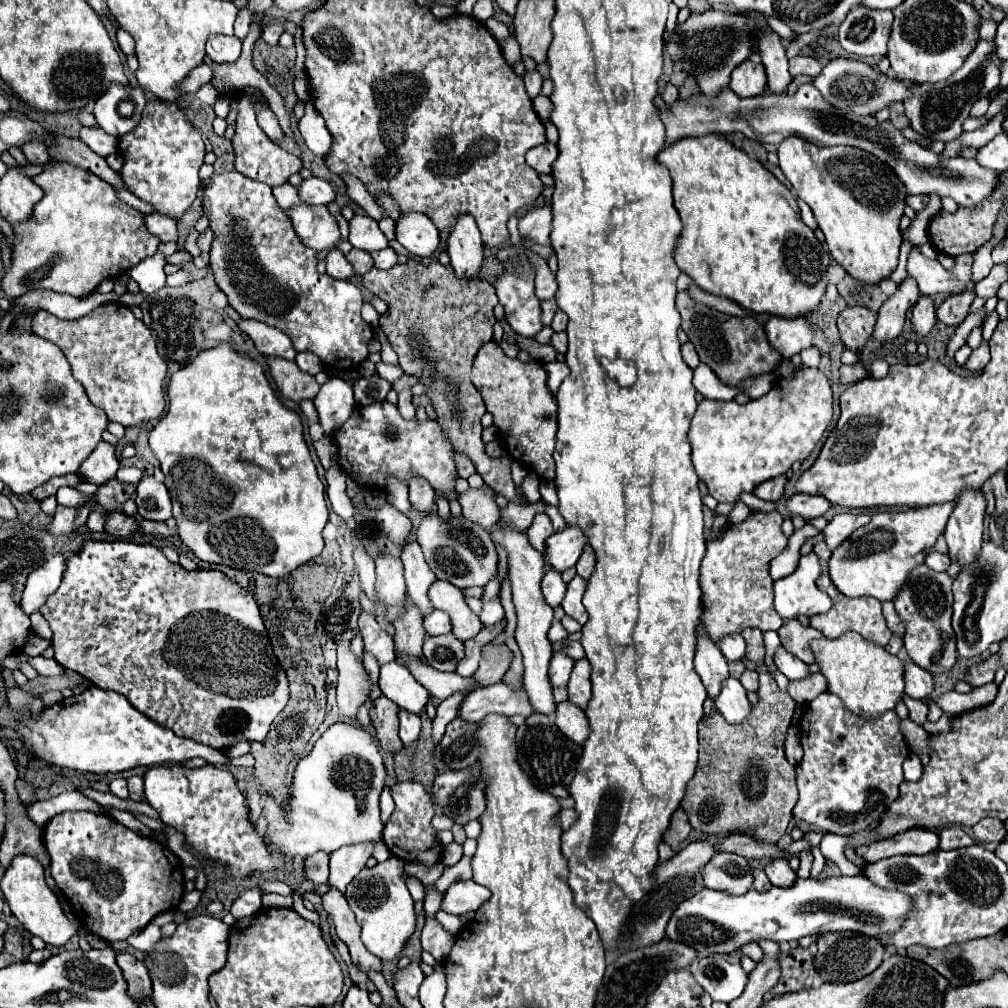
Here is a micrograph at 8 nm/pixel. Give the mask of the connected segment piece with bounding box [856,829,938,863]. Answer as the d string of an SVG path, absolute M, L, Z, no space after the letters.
M908 829L900 835L892 835L888 839L862 845L856 849L856 855L868 863L876 863L892 855L924 855L936 849L938 849L938 835L934 831Z

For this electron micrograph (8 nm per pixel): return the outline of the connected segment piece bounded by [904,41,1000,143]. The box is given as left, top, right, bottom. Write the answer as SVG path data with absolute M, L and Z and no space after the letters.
M978 41L976 49L968 55L960 71L956 71L950 79L946 79L944 83L914 85L914 97L904 101L904 111L910 121L910 127L924 137L938 139L944 143L960 137L962 123L968 119L974 101L986 97L1000 83L1000 67L998 67L1000 59L992 53L994 53L994 43Z

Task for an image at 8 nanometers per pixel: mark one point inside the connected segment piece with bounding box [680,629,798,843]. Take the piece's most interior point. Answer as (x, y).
(743, 782)

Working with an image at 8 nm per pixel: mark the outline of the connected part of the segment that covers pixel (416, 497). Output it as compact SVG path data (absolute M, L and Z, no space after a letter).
M420 477L410 479L410 503L414 509L418 509L420 513L432 513L436 509L434 497L436 497L436 493L428 485L428 481L424 481Z

